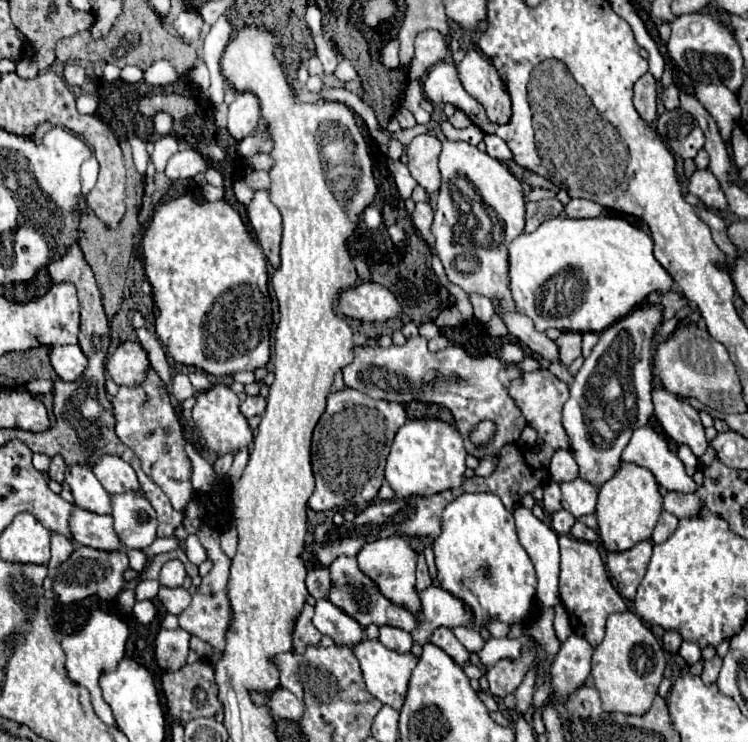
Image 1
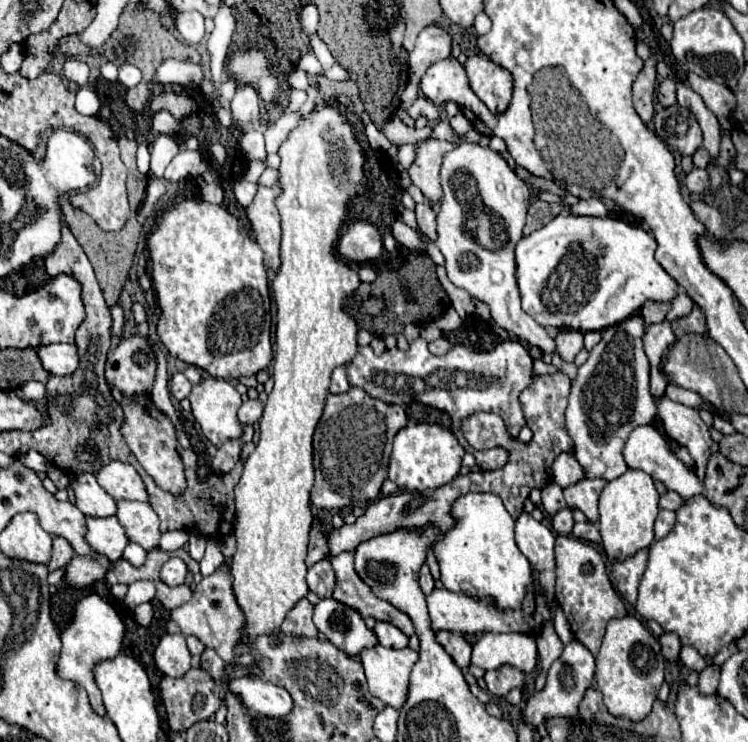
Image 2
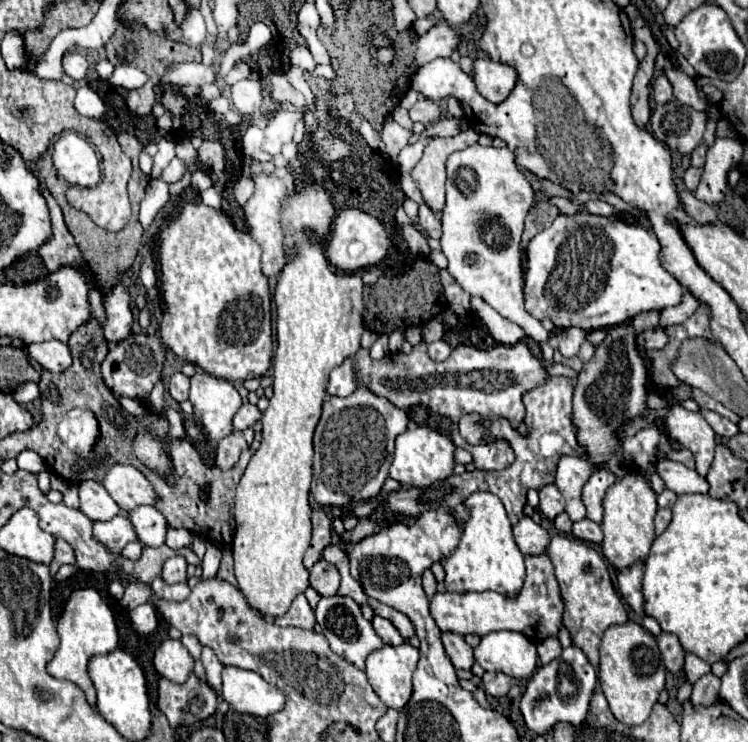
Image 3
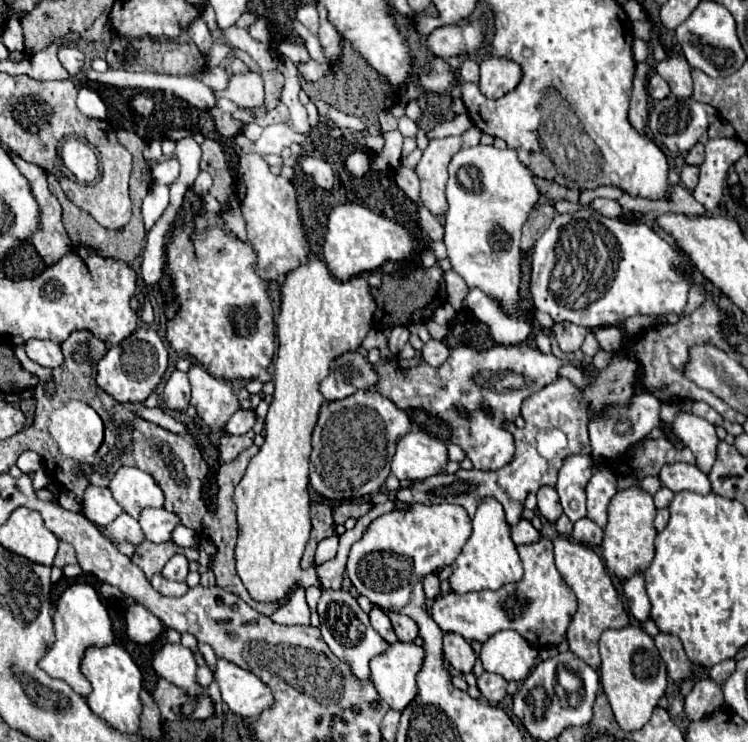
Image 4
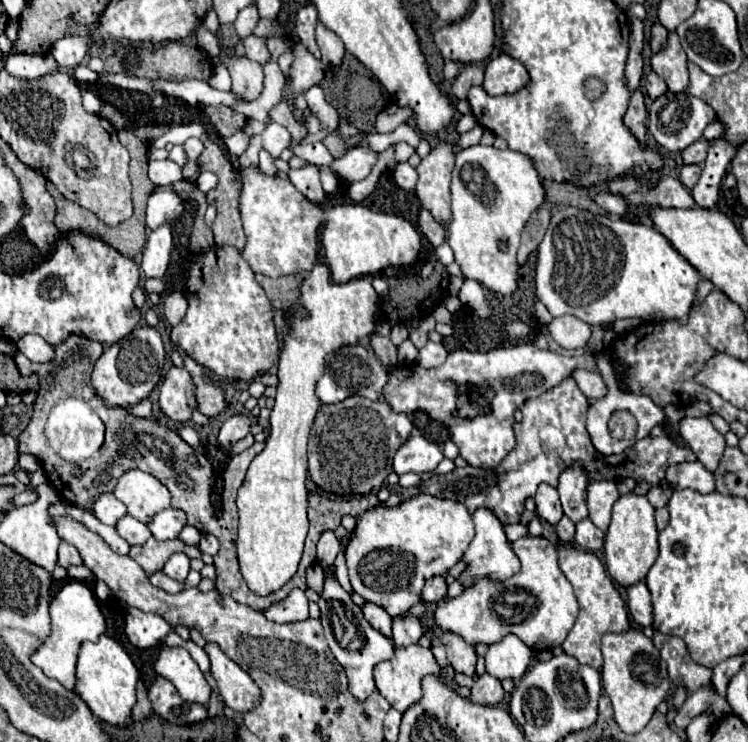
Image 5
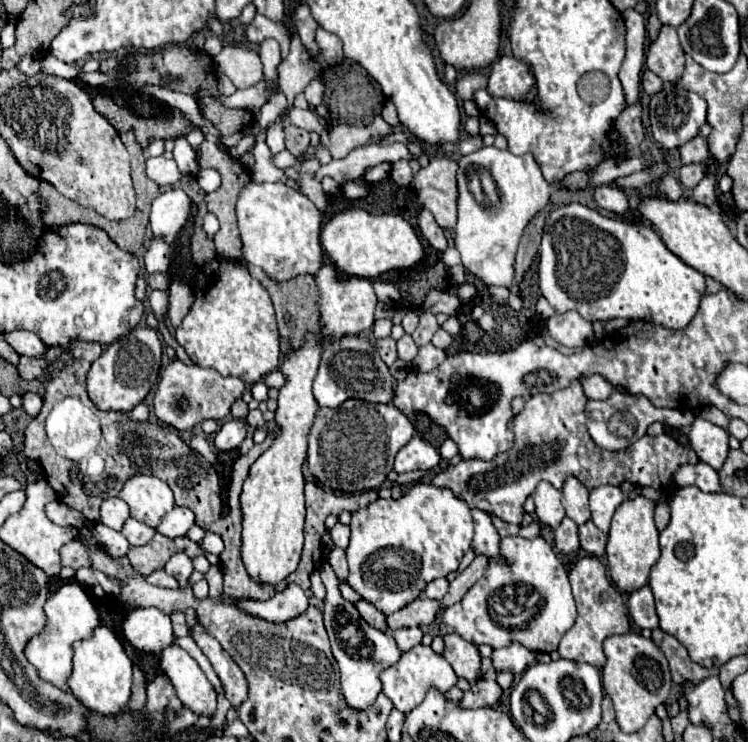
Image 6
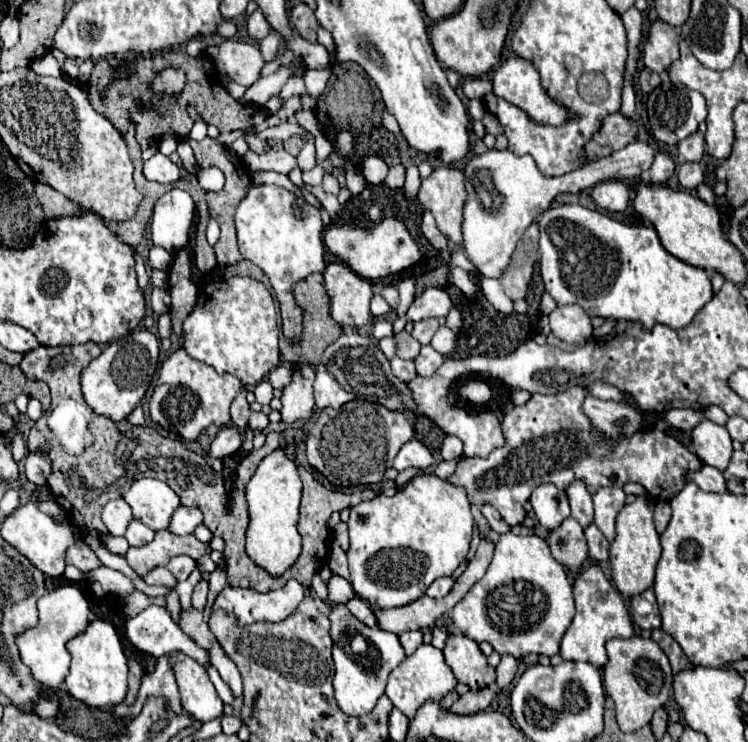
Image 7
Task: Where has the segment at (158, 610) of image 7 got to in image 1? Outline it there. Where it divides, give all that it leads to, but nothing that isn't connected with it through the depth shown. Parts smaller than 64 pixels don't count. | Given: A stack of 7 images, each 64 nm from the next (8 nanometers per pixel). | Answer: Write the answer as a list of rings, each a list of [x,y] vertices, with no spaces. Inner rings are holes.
[[[150,600],[136,602],[136,606],[134,606],[134,616],[136,616],[138,622],[150,624],[150,622],[154,620],[154,614],[156,614],[156,610],[154,610],[154,604],[152,604]]]

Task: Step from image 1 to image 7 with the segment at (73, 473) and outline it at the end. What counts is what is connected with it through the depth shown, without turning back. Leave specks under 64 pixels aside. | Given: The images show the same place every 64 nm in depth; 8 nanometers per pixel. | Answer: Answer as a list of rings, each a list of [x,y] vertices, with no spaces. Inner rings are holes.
[[[122,498],[110,500],[102,508],[102,522],[106,524],[108,532],[114,534],[114,536],[124,536],[126,526],[130,524],[130,520],[132,520],[132,510]]]

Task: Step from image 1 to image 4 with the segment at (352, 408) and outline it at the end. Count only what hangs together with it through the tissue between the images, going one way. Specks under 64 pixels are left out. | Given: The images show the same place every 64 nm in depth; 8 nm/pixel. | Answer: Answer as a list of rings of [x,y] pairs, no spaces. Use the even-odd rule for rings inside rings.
[[[376,390],[368,392],[354,392],[344,400],[324,402],[320,410],[318,424],[312,434],[312,458],[310,458],[310,486],[316,494],[328,500],[344,502],[352,498],[364,498],[378,492],[384,480],[390,474],[390,462],[396,450],[396,442],[410,430],[410,418],[404,410],[396,408],[388,398],[378,394]]]

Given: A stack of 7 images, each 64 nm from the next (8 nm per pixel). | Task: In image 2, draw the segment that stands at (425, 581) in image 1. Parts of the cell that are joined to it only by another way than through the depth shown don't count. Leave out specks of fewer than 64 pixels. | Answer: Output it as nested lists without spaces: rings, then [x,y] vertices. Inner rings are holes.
[[[422,564],[422,570],[420,570],[420,588],[424,594],[430,594],[434,590],[434,578],[428,570],[428,564]]]

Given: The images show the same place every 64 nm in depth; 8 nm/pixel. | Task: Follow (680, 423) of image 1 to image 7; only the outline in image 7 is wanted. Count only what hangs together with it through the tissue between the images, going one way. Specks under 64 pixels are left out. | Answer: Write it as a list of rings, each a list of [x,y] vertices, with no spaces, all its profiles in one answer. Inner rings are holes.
[[[702,420],[692,430],[692,446],[704,464],[724,470],[732,456],[732,440],[724,426],[710,420]]]

